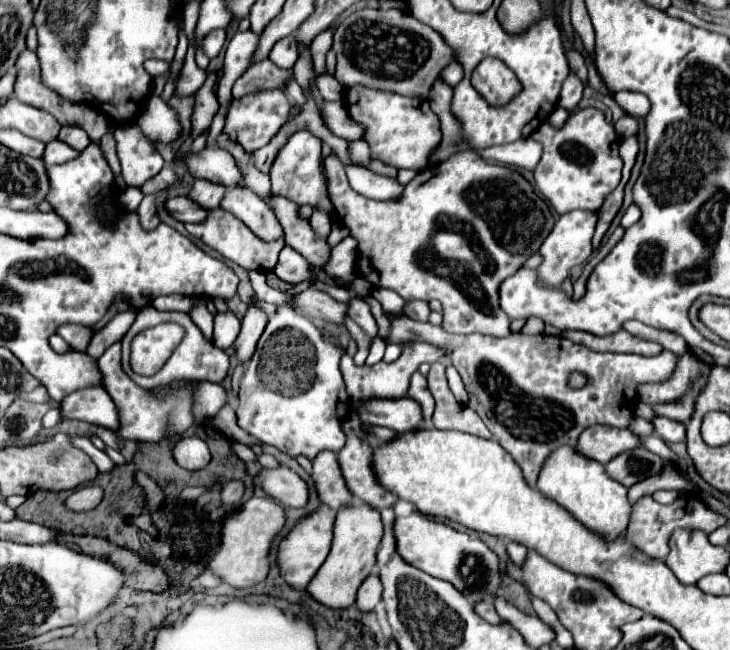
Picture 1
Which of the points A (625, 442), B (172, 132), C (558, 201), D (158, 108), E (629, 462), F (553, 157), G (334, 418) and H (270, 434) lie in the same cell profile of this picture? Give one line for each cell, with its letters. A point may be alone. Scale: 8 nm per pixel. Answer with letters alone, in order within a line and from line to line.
A
B D
C F
E
G H

